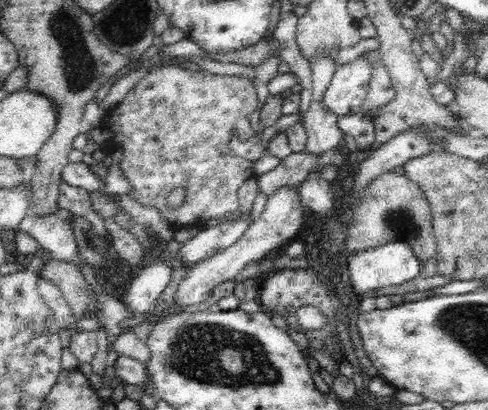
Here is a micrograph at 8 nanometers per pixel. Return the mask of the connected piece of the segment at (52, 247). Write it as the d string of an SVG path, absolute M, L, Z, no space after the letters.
M55 211L55 214L44 217L26 214L20 222L19 229L37 241L39 249L45 252L47 258L72 262L81 270L85 270L71 223L70 216L64 212Z

